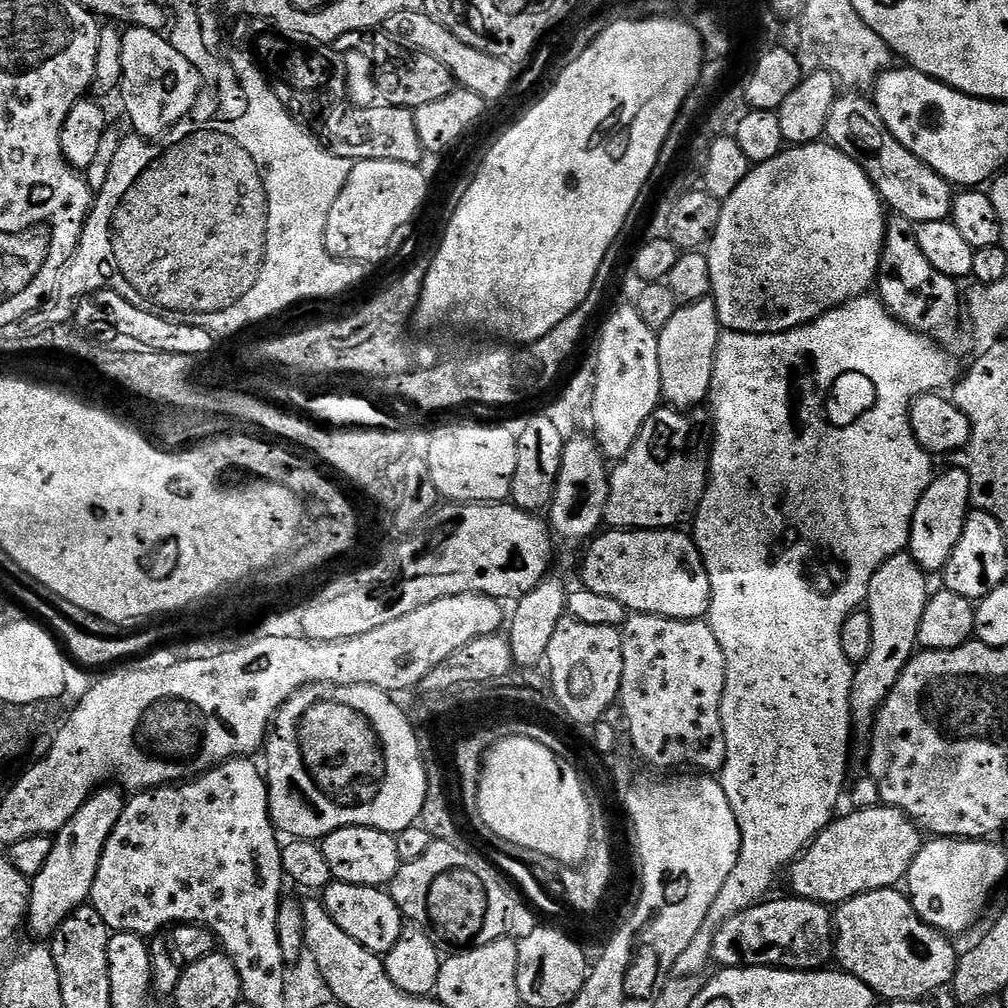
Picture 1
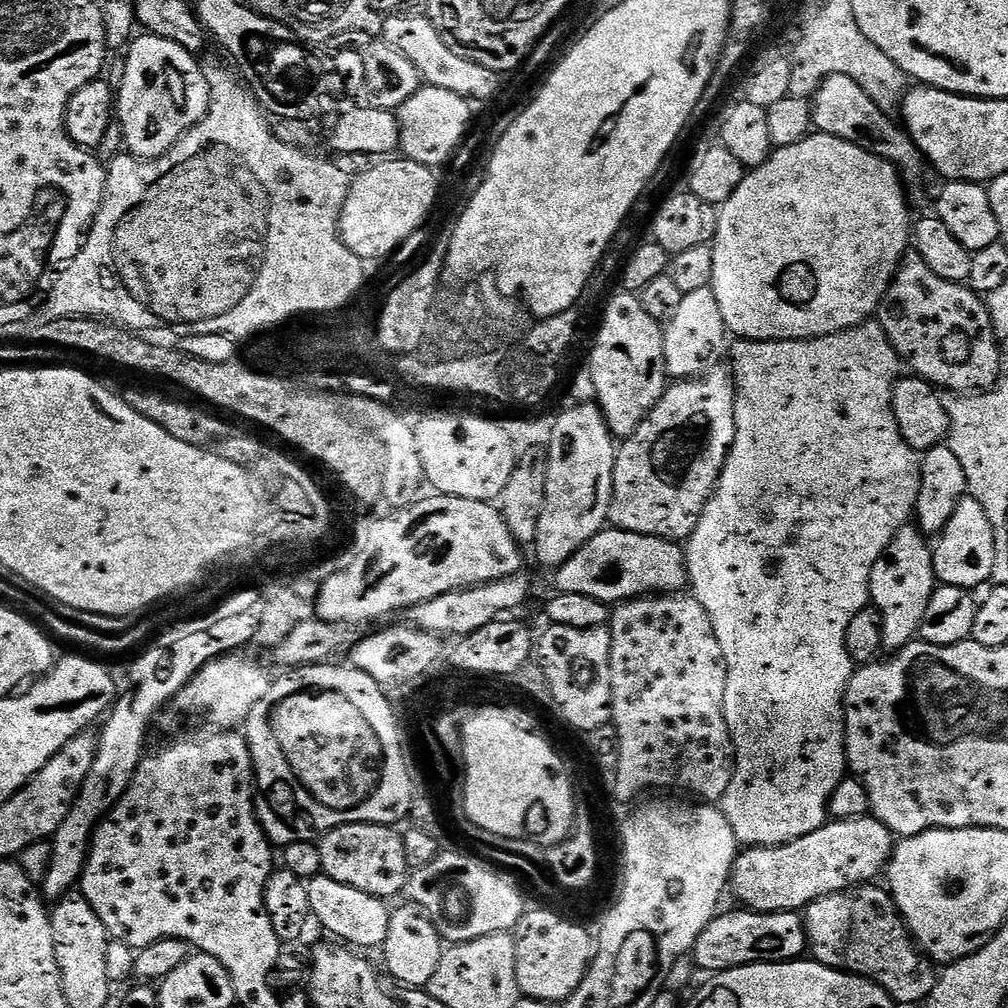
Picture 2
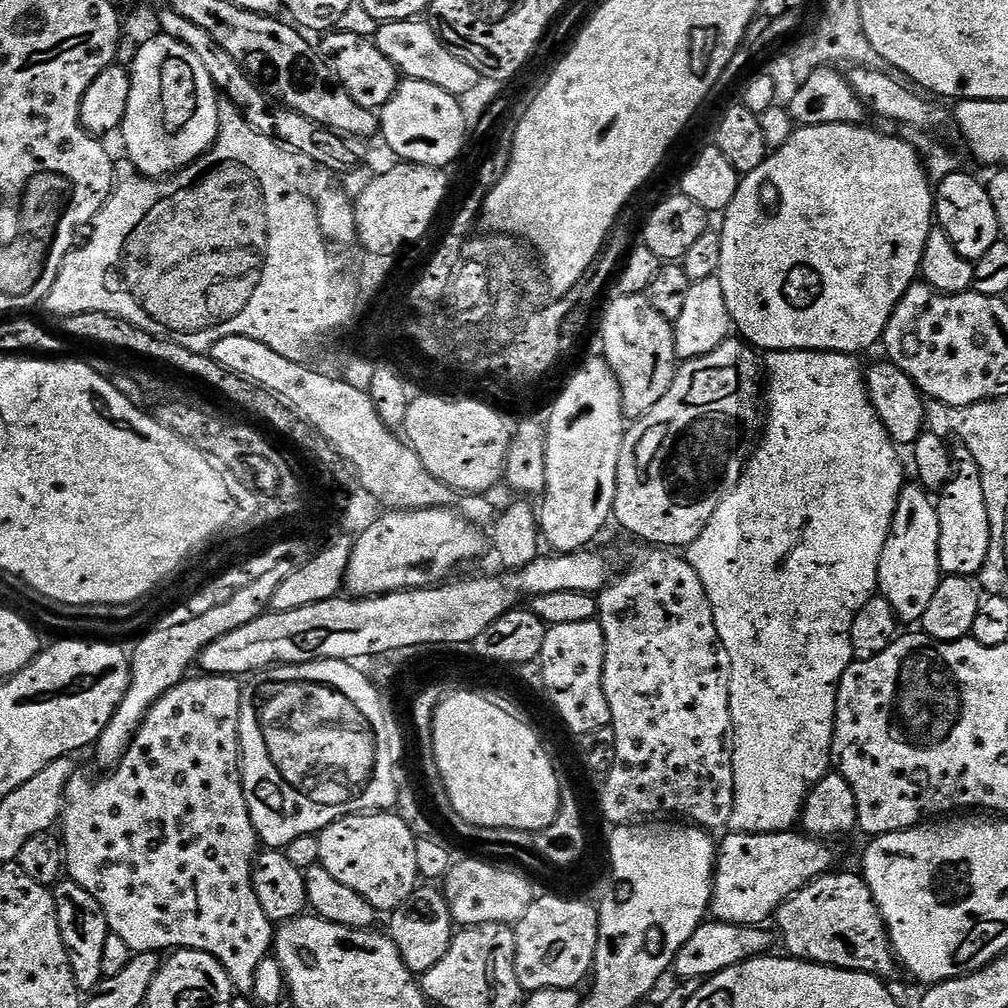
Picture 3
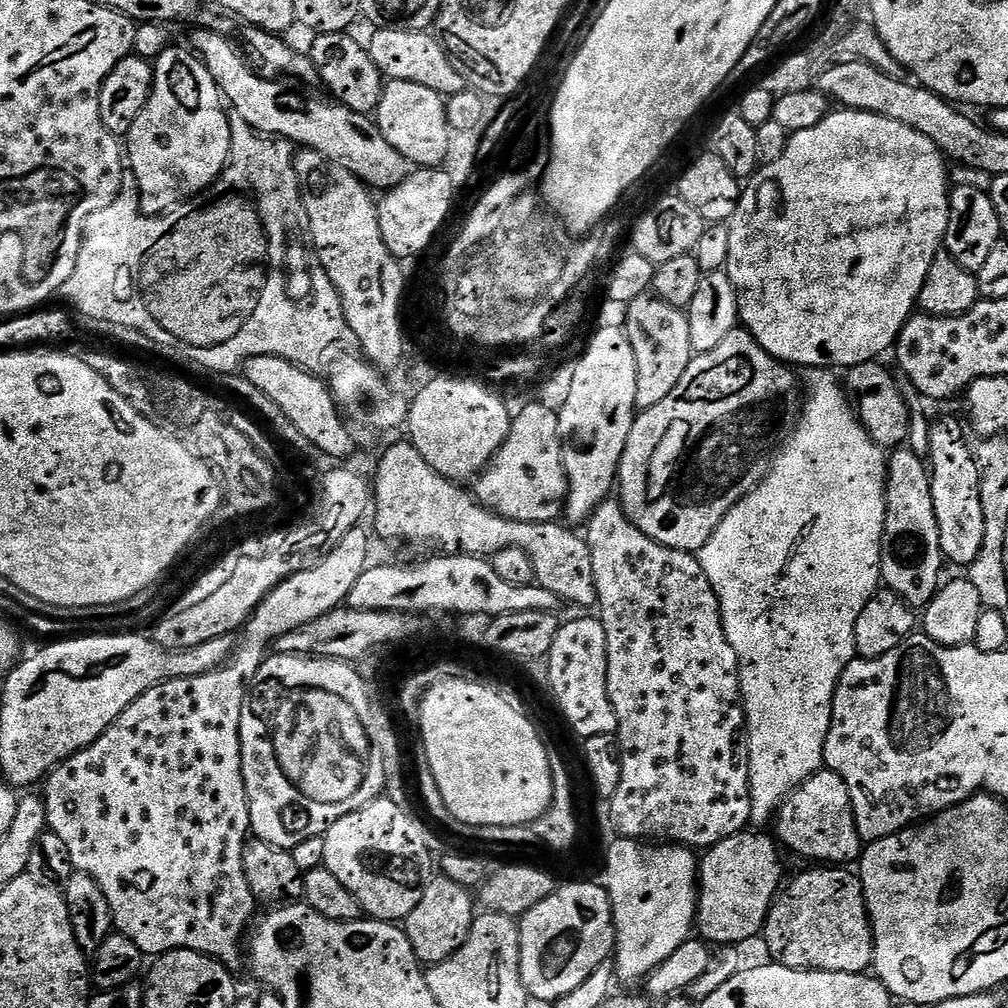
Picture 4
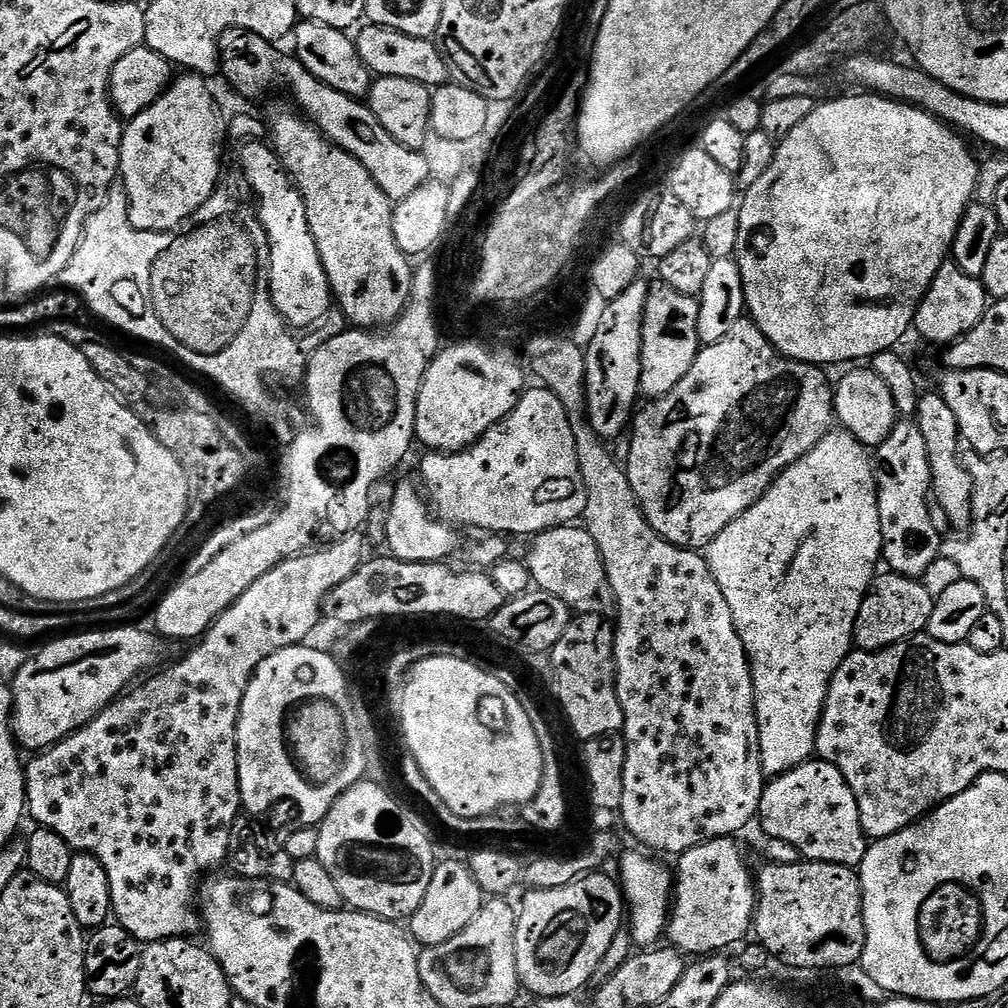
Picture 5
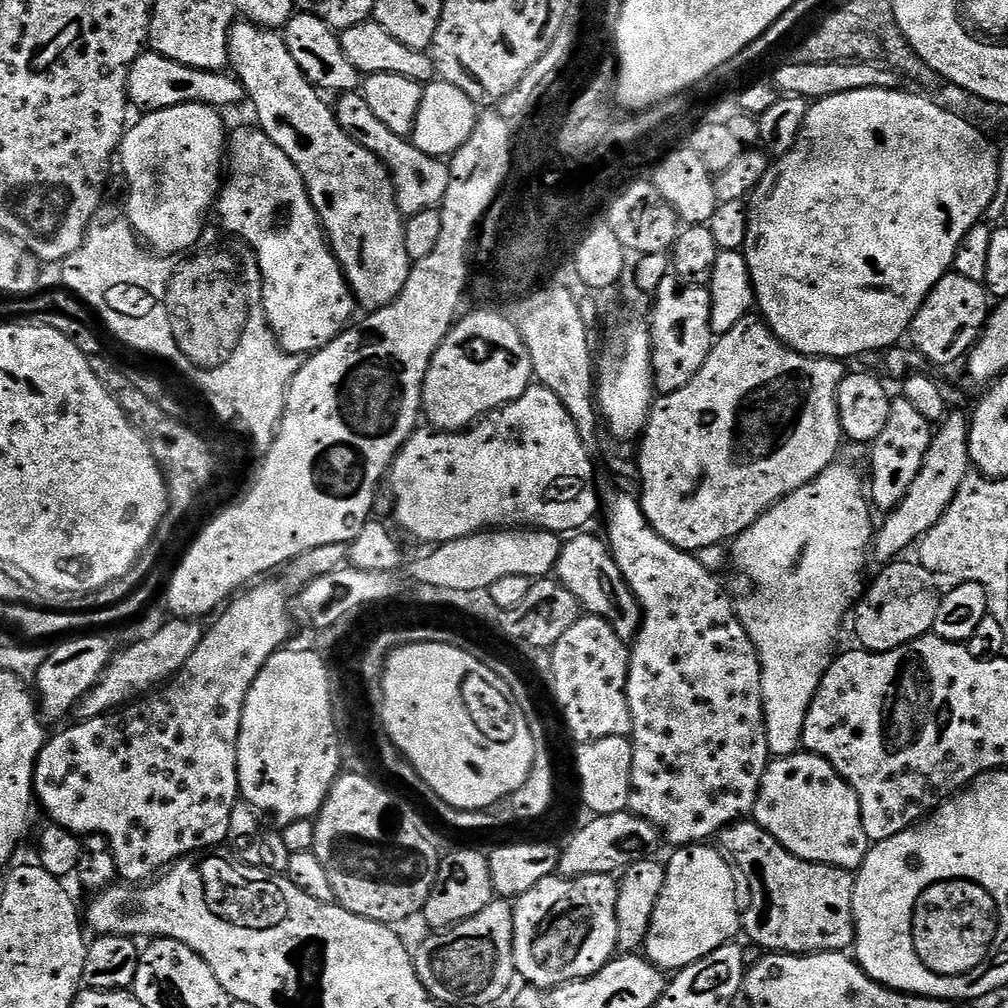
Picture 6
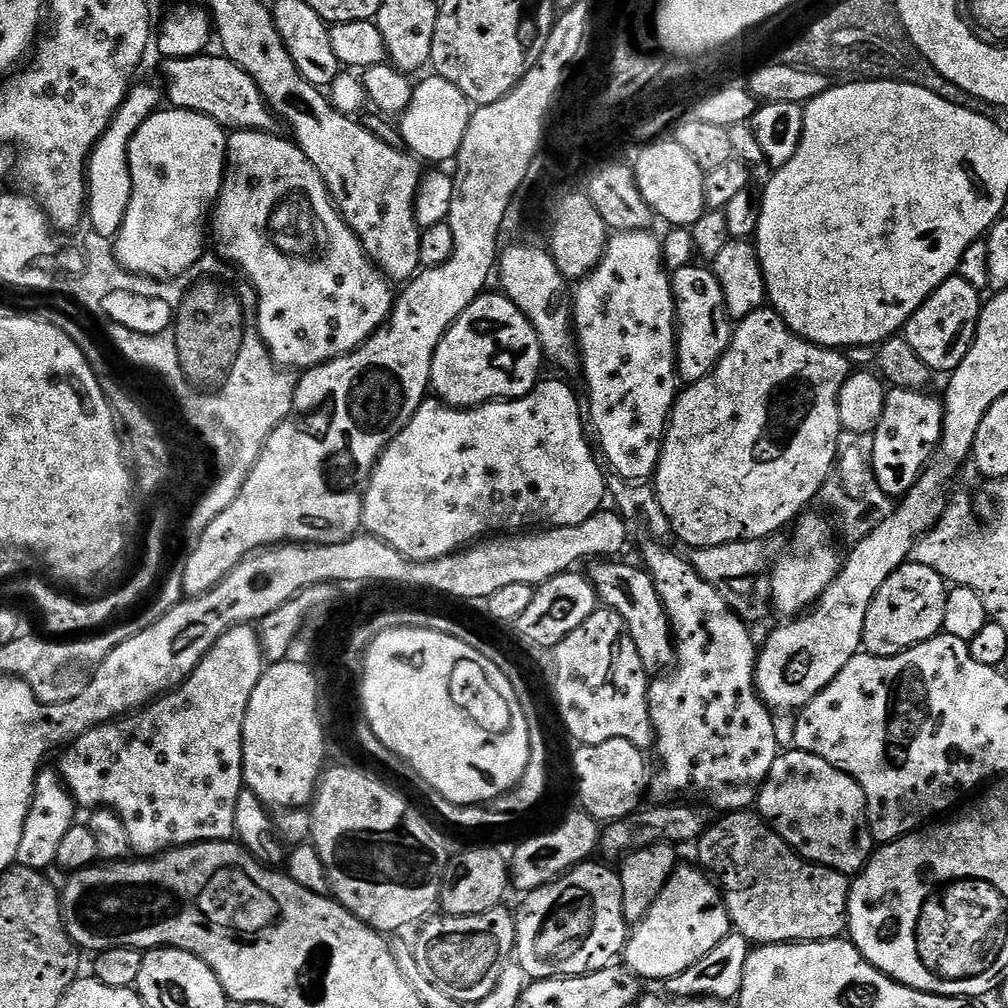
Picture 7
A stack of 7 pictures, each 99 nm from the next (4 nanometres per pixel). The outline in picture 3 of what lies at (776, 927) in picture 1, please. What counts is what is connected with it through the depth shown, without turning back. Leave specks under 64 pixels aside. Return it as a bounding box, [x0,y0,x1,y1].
[674,918,774,982]

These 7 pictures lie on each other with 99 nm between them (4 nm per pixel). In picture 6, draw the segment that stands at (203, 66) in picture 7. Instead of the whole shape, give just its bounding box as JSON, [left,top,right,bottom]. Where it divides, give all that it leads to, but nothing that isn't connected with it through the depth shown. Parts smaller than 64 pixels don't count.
[128,50,246,113]

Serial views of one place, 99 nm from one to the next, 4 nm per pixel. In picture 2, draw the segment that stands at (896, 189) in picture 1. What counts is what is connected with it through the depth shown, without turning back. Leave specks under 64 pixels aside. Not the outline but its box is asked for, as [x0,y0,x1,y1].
[810,74,926,185]

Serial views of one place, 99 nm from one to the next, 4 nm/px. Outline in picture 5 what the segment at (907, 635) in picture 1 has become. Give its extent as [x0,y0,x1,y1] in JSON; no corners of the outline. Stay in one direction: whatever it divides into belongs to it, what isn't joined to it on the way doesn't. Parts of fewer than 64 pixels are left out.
[874,418,942,578]

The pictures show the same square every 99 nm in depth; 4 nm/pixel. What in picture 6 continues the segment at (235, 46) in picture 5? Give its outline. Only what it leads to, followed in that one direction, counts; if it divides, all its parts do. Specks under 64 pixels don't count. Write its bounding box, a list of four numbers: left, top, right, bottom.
[334,91,450,218]

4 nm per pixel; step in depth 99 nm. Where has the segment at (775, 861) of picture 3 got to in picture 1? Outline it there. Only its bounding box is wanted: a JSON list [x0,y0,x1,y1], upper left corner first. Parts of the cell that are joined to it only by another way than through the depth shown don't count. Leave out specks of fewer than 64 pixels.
[787,806,922,906]

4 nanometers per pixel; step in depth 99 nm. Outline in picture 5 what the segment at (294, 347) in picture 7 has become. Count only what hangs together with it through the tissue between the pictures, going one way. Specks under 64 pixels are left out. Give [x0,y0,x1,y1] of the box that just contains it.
[240,142,334,329]

